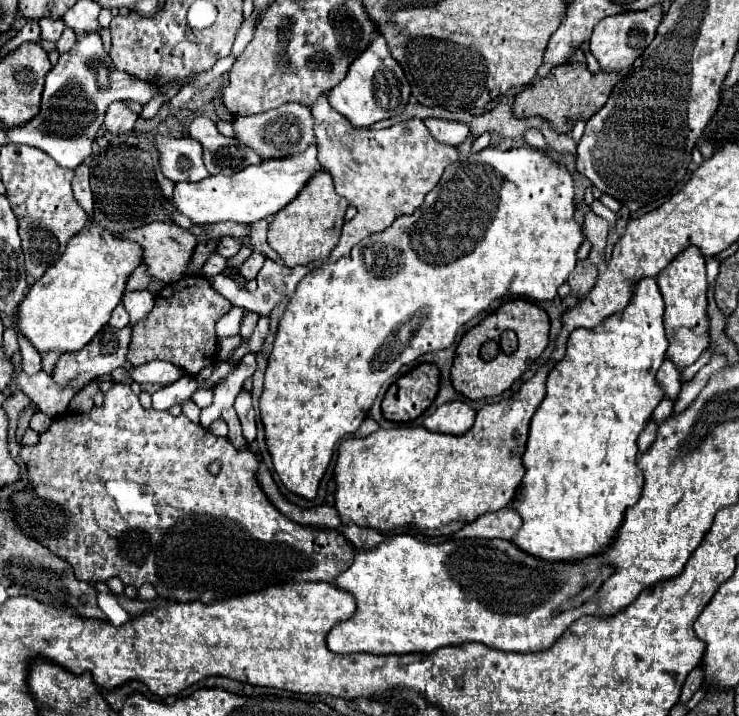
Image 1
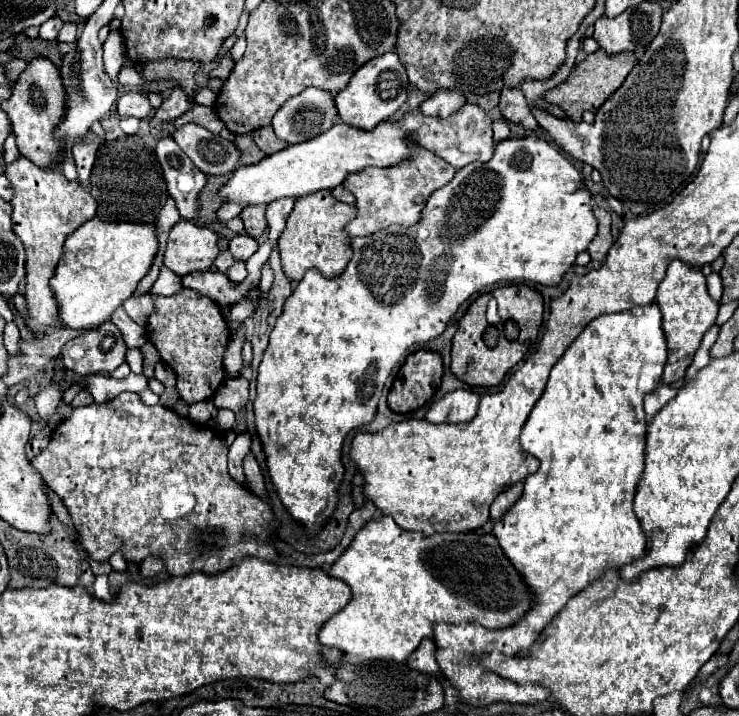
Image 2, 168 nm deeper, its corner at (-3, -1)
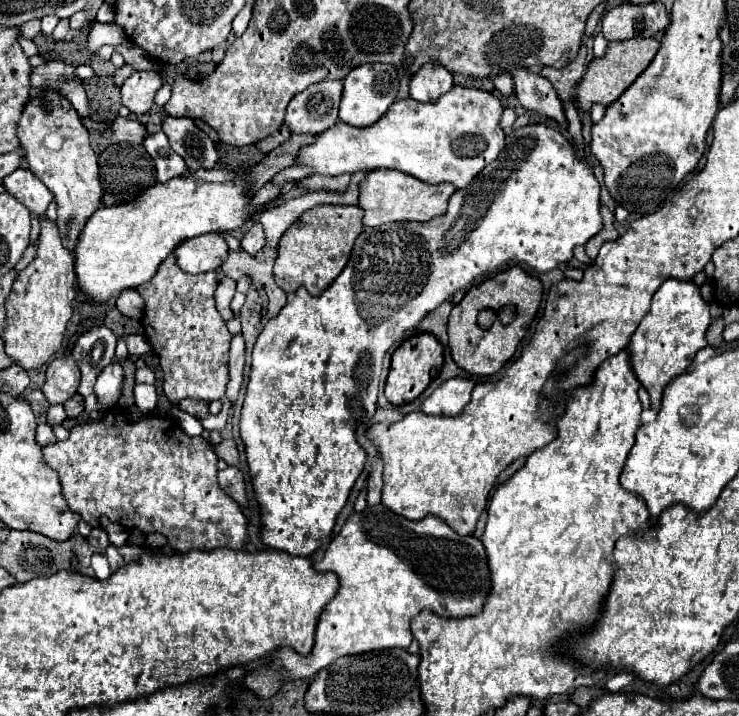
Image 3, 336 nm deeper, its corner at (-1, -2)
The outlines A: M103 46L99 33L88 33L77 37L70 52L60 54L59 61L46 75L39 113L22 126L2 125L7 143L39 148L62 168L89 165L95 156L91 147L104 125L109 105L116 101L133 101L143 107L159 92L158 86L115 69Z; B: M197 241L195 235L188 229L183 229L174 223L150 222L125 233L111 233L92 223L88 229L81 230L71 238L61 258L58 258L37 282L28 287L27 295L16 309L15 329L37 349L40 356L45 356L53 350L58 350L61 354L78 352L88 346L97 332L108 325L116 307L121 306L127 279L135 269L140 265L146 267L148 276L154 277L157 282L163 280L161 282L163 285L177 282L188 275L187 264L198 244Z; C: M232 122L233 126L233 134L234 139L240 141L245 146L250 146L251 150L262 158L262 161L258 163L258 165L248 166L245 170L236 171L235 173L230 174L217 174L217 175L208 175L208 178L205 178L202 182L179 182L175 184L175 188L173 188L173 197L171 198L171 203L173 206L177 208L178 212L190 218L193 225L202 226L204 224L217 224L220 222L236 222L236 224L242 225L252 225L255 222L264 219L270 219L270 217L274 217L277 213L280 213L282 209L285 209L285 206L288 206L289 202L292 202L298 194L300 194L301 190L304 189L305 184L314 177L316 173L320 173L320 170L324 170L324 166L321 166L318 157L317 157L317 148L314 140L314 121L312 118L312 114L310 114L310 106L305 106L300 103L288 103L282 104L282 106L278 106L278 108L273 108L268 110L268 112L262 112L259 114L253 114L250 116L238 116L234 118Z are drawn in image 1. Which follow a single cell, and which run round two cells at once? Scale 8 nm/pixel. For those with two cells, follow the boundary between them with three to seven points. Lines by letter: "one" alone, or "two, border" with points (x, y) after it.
A: one
B: two, border (115, 234), (134, 241), (141, 248), (142, 264)
C: two, border (314, 143), (295, 154), (262, 159)

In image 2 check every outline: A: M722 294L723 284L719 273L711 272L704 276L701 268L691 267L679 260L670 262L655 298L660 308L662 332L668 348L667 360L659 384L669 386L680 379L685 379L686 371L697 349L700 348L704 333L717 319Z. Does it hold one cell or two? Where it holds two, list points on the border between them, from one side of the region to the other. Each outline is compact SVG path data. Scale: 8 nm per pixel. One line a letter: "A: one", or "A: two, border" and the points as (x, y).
A: two, border (705, 276), (708, 293), (718, 302)

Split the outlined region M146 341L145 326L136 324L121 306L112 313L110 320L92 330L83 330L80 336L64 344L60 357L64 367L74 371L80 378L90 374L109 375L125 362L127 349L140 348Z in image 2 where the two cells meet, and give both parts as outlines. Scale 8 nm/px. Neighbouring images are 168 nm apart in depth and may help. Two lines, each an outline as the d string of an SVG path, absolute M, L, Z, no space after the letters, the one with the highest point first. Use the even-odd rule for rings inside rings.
M122 306L117 307L109 321L112 321L119 329L127 349L140 348L145 345L147 341L145 326L140 326L133 319L130 319Z
M107 320L64 344L60 357L64 367L81 378L90 374L109 375L125 362L126 350L119 329Z

